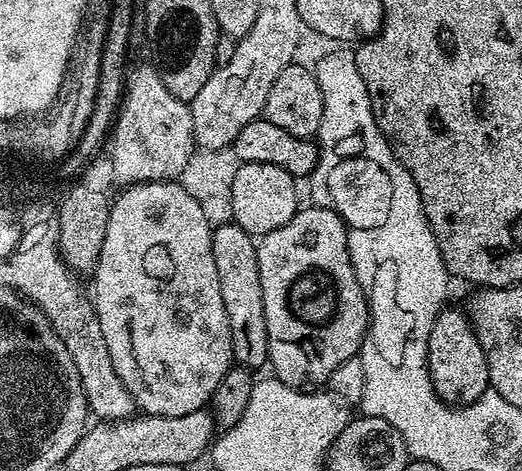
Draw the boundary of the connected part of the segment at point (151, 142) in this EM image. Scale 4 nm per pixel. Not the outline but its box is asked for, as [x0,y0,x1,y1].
[108,65,196,187]

